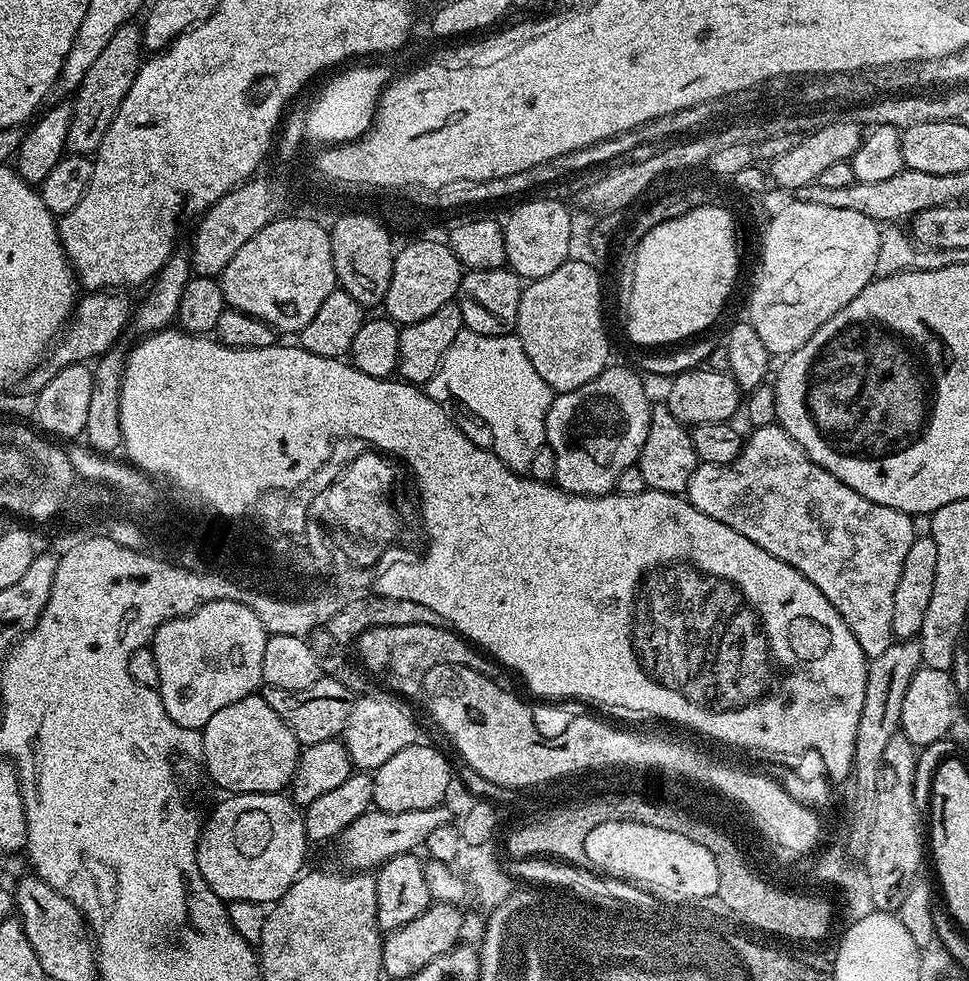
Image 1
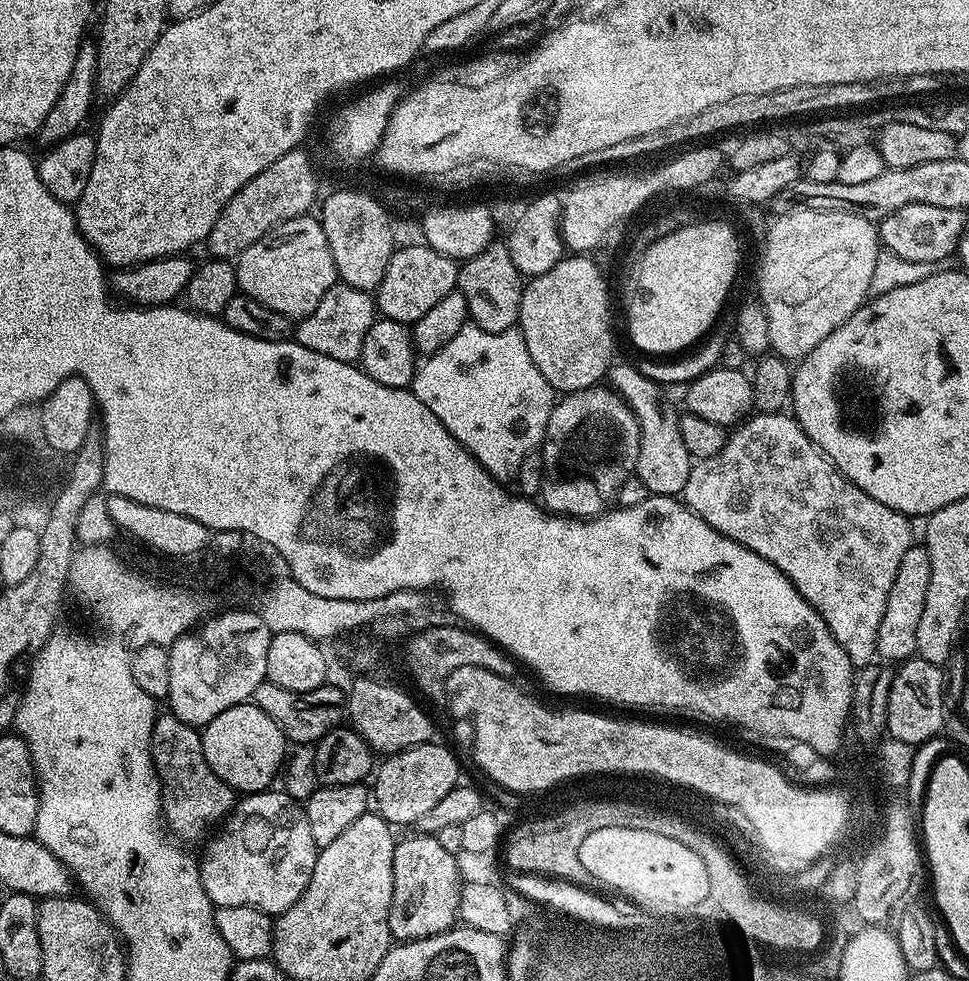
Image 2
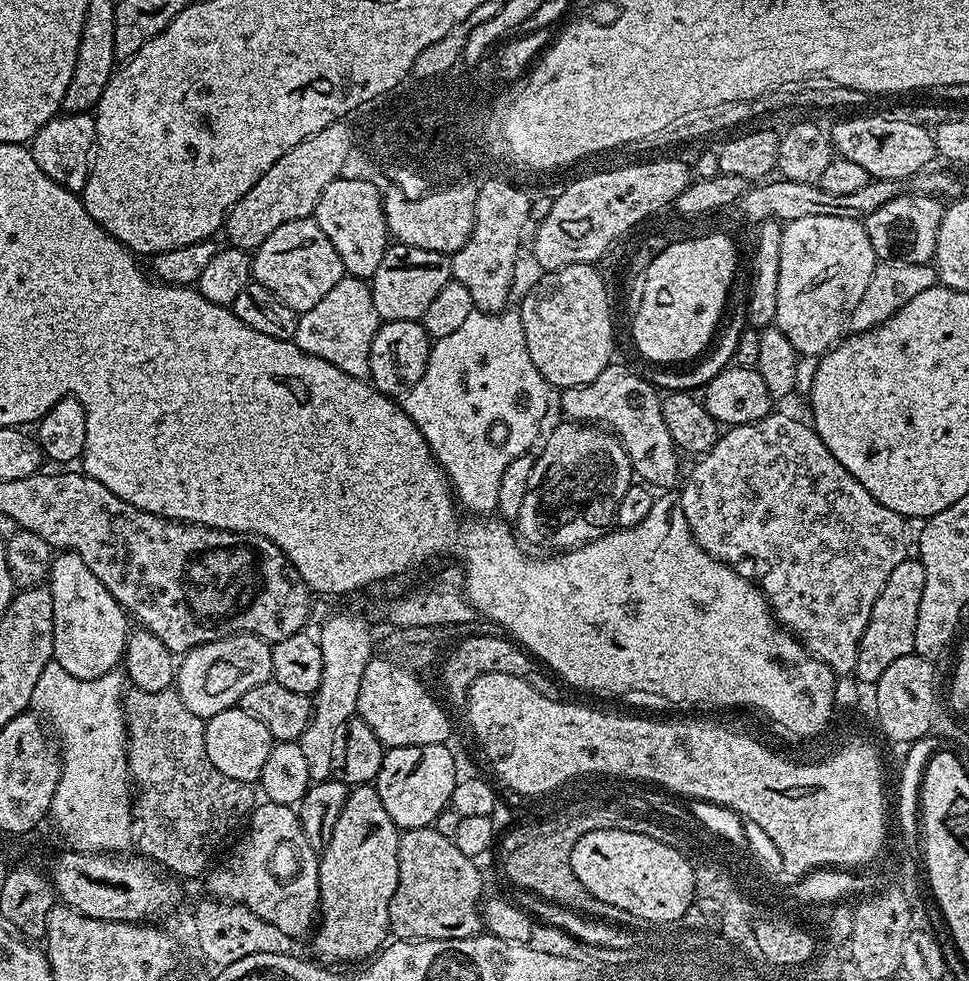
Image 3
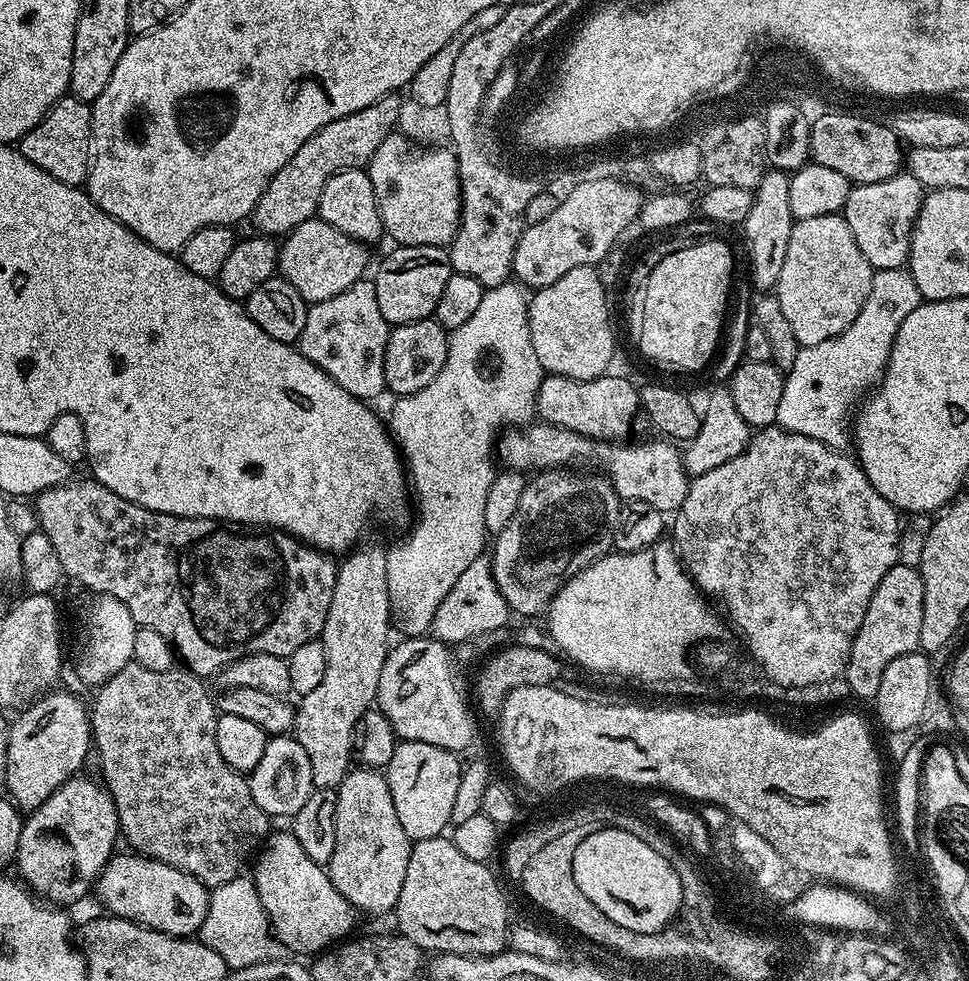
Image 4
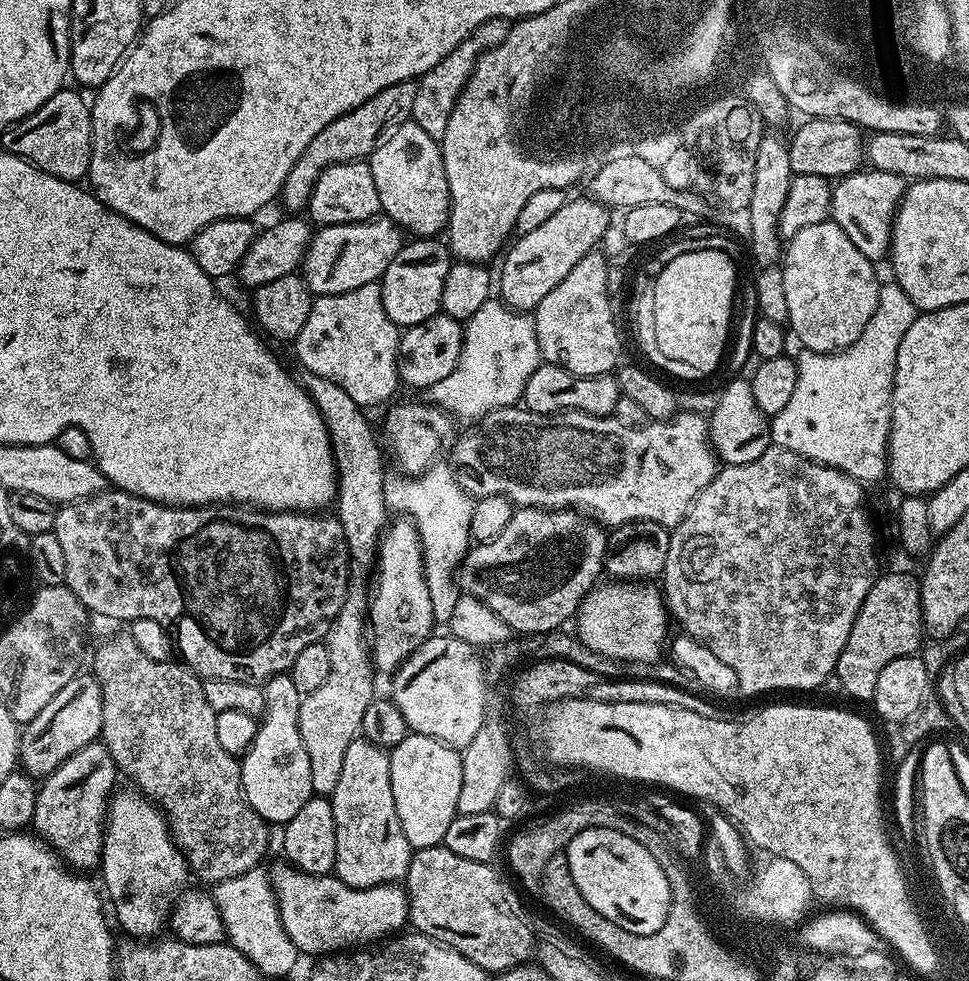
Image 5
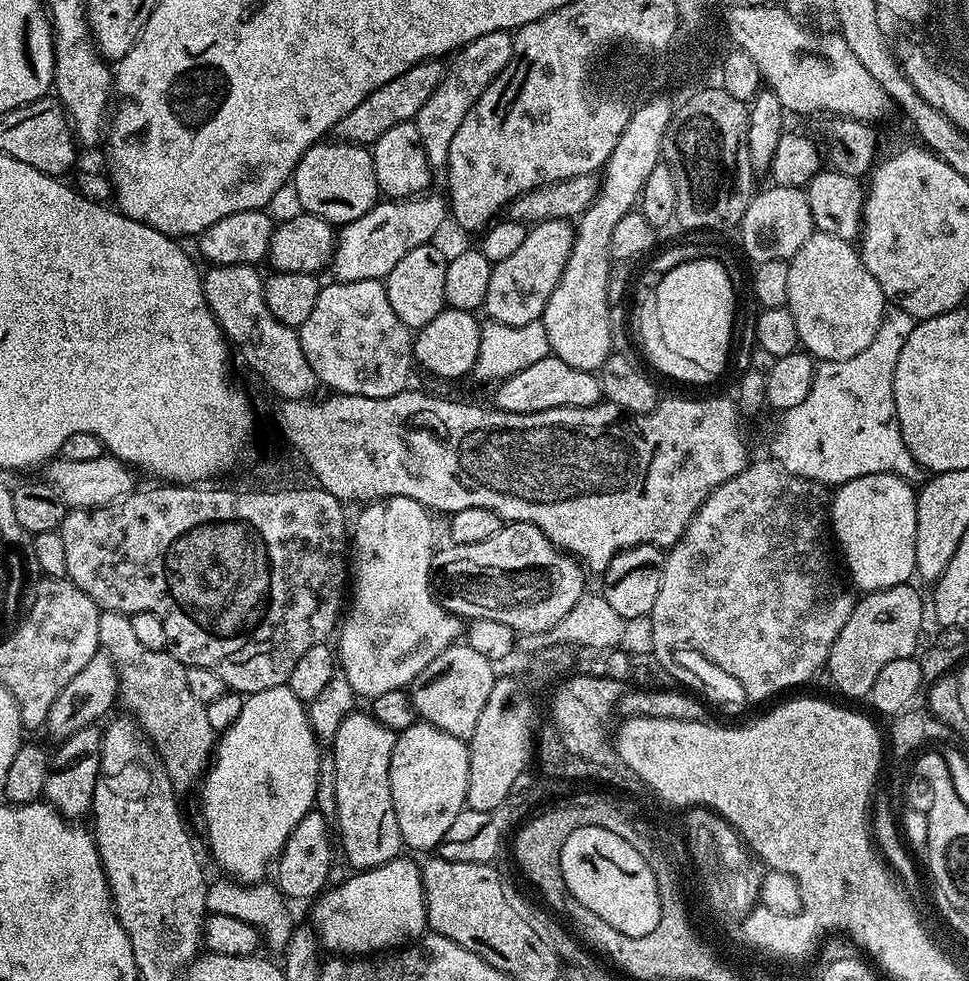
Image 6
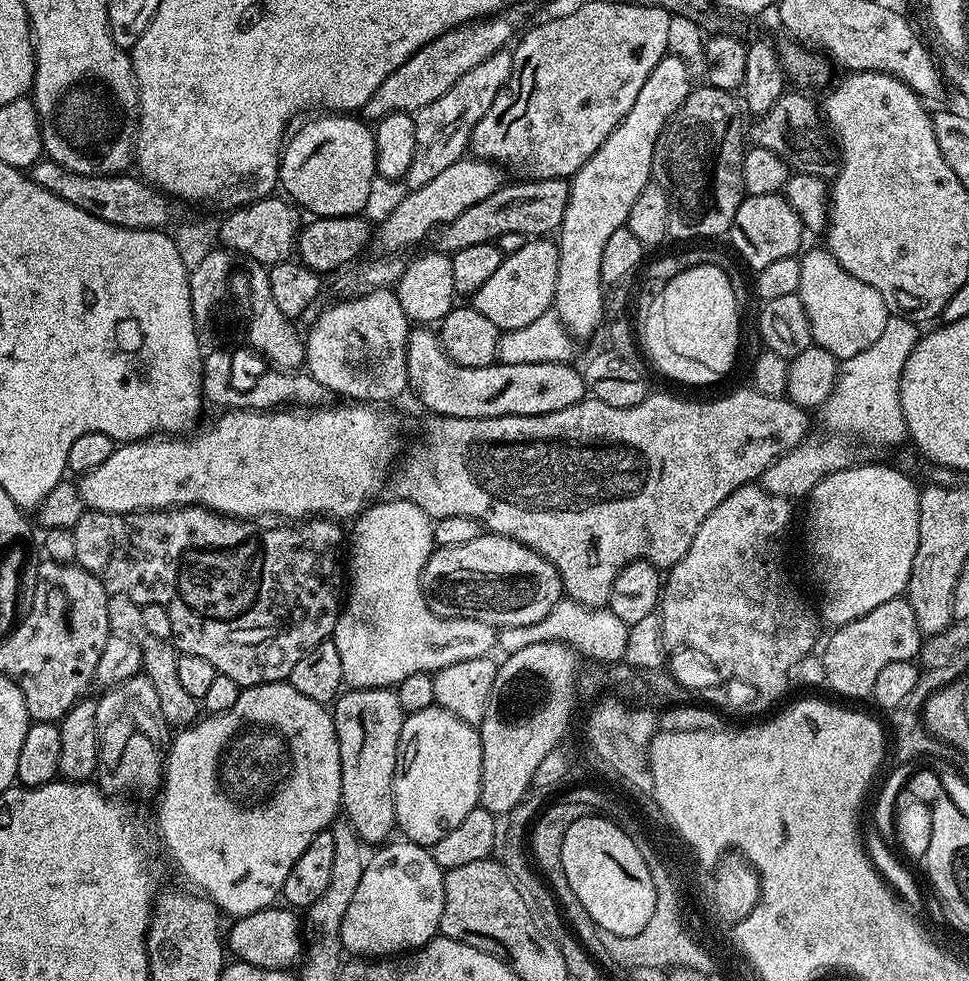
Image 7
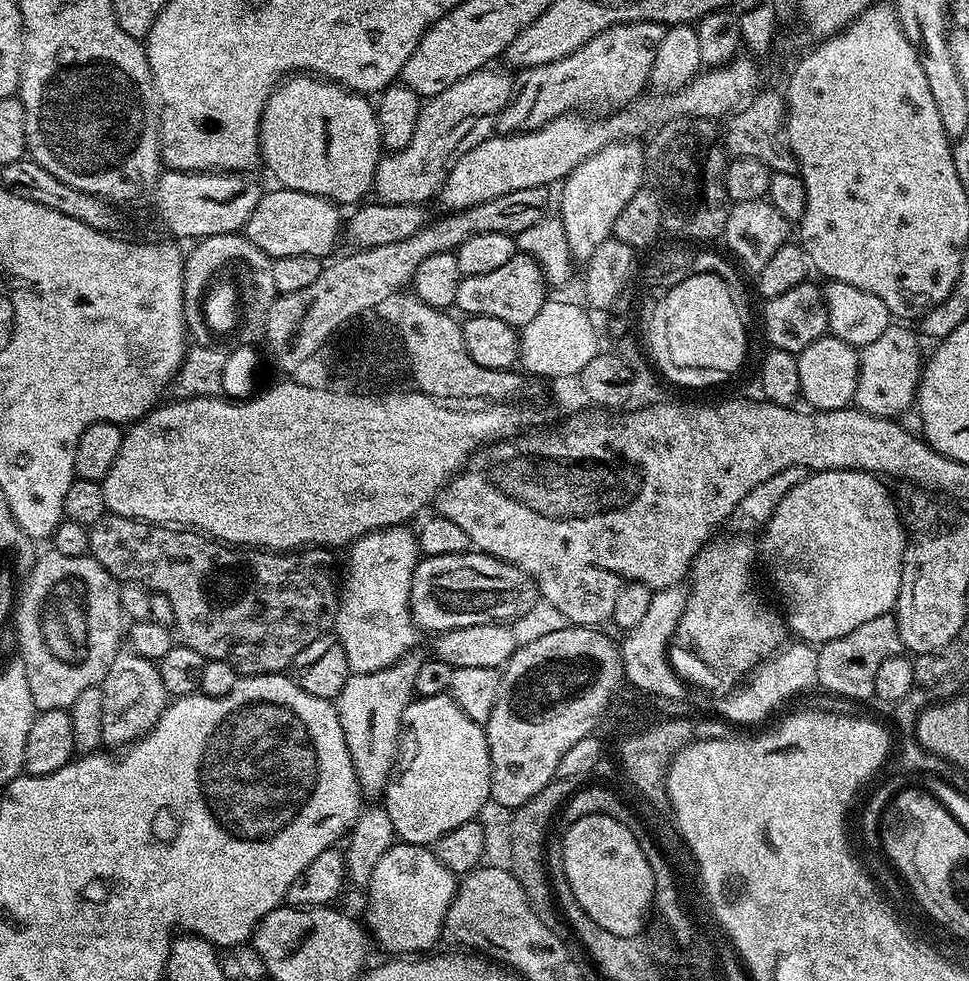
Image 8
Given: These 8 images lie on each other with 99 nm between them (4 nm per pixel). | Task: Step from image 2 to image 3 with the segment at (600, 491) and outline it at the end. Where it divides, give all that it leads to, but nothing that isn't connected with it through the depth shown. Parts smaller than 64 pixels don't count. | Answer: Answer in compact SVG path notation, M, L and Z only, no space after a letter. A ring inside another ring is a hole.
M563 422L543 441L544 449L538 452L534 462L534 474L530 474L530 486L514 521L515 531L525 545L533 544L536 550L551 550L559 554L571 548L581 548L605 536L616 523L618 502L622 494L634 482L632 463L623 442L615 432L604 426L585 426L579 422Z

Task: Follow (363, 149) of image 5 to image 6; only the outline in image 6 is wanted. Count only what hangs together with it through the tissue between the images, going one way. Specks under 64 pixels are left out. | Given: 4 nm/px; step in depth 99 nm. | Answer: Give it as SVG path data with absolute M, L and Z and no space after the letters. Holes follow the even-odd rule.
M439 59L425 60L422 64L410 66L406 74L398 74L398 78L390 78L386 86L378 86L374 94L358 102L358 106L354 106L354 110L350 110L346 118L337 122L334 129L335 135L340 135L337 137L341 141L350 144L371 146L378 138L382 138L382 134L386 134L386 130L390 130L390 126L415 121L418 110L426 106L426 98L430 98L432 91L439 86L445 71L445 65Z

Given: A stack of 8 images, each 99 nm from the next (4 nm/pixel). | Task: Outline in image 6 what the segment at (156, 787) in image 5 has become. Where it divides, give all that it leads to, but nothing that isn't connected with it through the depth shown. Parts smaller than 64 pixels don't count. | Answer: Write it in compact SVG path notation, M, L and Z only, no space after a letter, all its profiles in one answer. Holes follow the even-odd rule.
M101 611L98 638L101 649L114 662L120 679L119 707L124 707L121 709L144 729L166 766L173 788L184 794L208 771L218 743L210 718L206 718L206 705L198 702L190 686L186 686L185 665L178 663L171 651L159 652L142 646L138 634L134 634L131 615L122 612Z

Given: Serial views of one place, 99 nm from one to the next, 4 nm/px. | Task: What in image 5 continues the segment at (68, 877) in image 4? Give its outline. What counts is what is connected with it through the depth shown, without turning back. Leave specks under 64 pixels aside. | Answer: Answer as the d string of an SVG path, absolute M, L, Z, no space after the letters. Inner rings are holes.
M102 742L74 750L58 770L39 781L31 827L67 867L73 870L99 869L104 845L108 805L117 787L118 769L110 750Z

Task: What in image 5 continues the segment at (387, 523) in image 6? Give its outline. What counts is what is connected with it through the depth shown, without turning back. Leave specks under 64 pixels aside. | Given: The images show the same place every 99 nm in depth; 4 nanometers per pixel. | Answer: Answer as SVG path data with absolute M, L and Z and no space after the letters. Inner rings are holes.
M396 518L385 527L380 537L374 576L375 572L372 588L370 584L366 632L370 637L373 669L377 673L391 674L434 632L430 590L426 590L424 577L424 554L420 551L420 536L411 520Z

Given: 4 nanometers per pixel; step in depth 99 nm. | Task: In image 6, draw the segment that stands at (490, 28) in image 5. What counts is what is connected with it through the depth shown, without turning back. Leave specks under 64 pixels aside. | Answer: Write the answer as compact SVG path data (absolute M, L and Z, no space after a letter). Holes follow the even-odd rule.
M511 31L487 32L482 34L482 38L474 38L474 42L465 44L451 57L452 65L447 65L439 86L432 91L430 98L426 98L426 106L418 110L414 121L429 168L439 170L447 165L450 142L454 139L458 126L462 126L462 118L466 118L492 79L512 61L512 38Z

